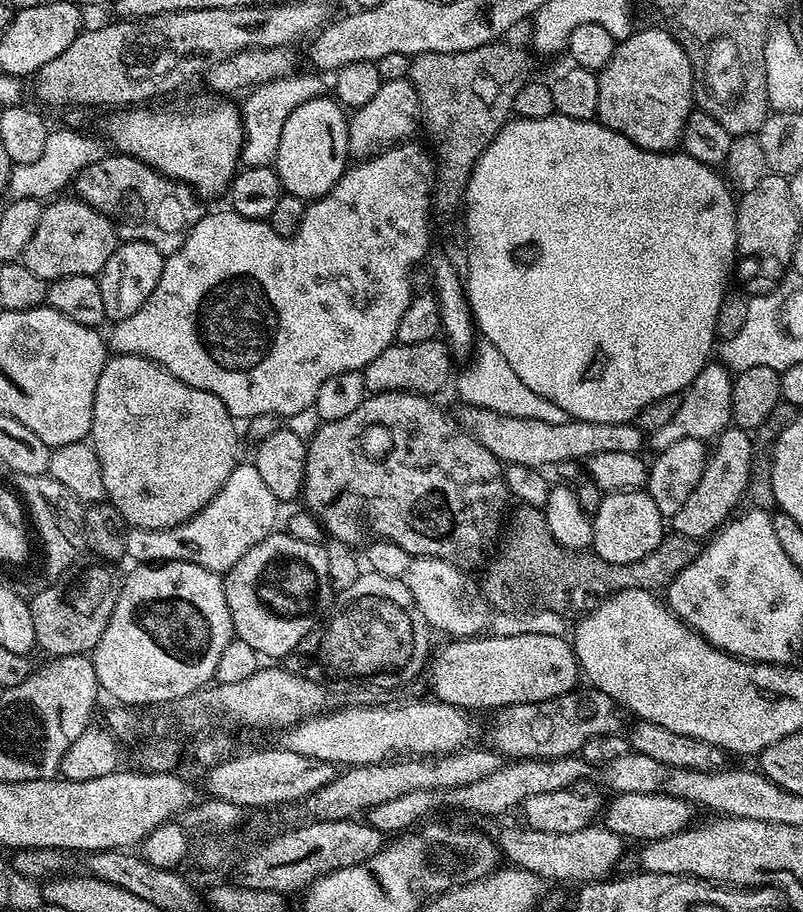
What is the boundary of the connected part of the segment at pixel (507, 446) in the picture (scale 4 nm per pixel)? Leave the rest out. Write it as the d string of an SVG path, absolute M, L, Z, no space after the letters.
M471 406L461 407L461 412L458 412L458 423L460 427L464 428L466 431L476 439L479 444L486 446L486 450L490 450L490 454L494 454L494 458L498 458L505 465L509 464L521 464L522 466L530 466L531 468L539 468L541 470L548 470L551 464L564 464L567 460L580 460L580 462L586 462L594 454L607 454L611 452L616 452L622 450L622 454L630 454L631 452L640 454L643 453L646 448L646 432L639 428L639 423L636 422L582 422L581 420L573 420L571 418L566 418L562 422L555 424L554 422L542 422L541 420L531 420L530 418L510 418L509 416L499 416L496 412L488 412L485 408L473 408Z

